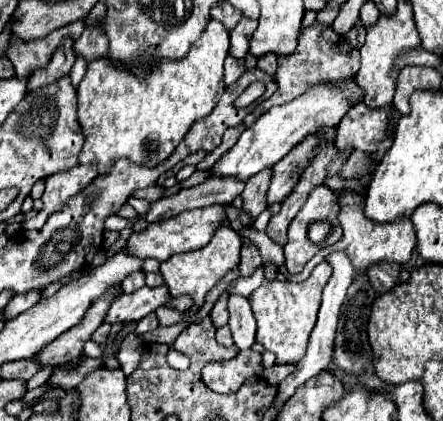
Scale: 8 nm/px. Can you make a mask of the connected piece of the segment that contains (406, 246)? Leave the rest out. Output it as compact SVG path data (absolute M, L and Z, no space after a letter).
M353 205L353 207L341 209L339 221L343 227L343 237L341 237L341 241L337 241L329 249L347 253L351 259L355 275L367 273L369 267L381 265L381 263L399 263L399 265L409 263L413 247L415 247L415 231L413 231L409 217L403 217L403 221L397 221L397 223L377 225L363 215L363 205Z

